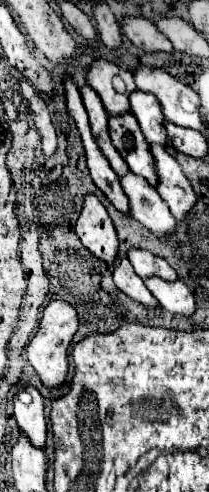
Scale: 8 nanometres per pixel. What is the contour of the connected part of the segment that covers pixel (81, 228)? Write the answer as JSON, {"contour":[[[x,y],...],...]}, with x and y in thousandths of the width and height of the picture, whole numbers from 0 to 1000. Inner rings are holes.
{"contour":[[[435,394],[407,398],[397,427],[359,455],[359,472],[435,516],[455,516],[502,533],[550,528],[560,500],[569,500],[560,476],[502,419],[474,411],[464,398]]]}

